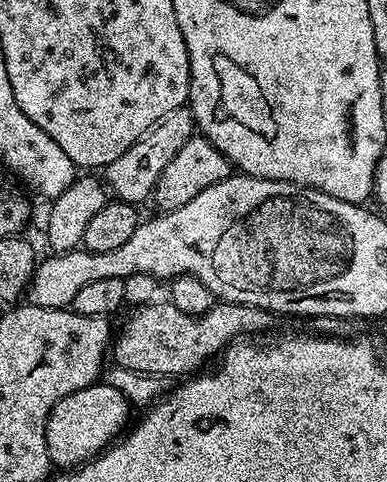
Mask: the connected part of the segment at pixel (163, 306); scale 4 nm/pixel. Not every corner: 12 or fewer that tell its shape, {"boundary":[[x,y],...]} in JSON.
{"boundary":[[168,300],[138,306],[111,358],[134,376],[204,371],[268,310],[214,301],[206,314]]}

